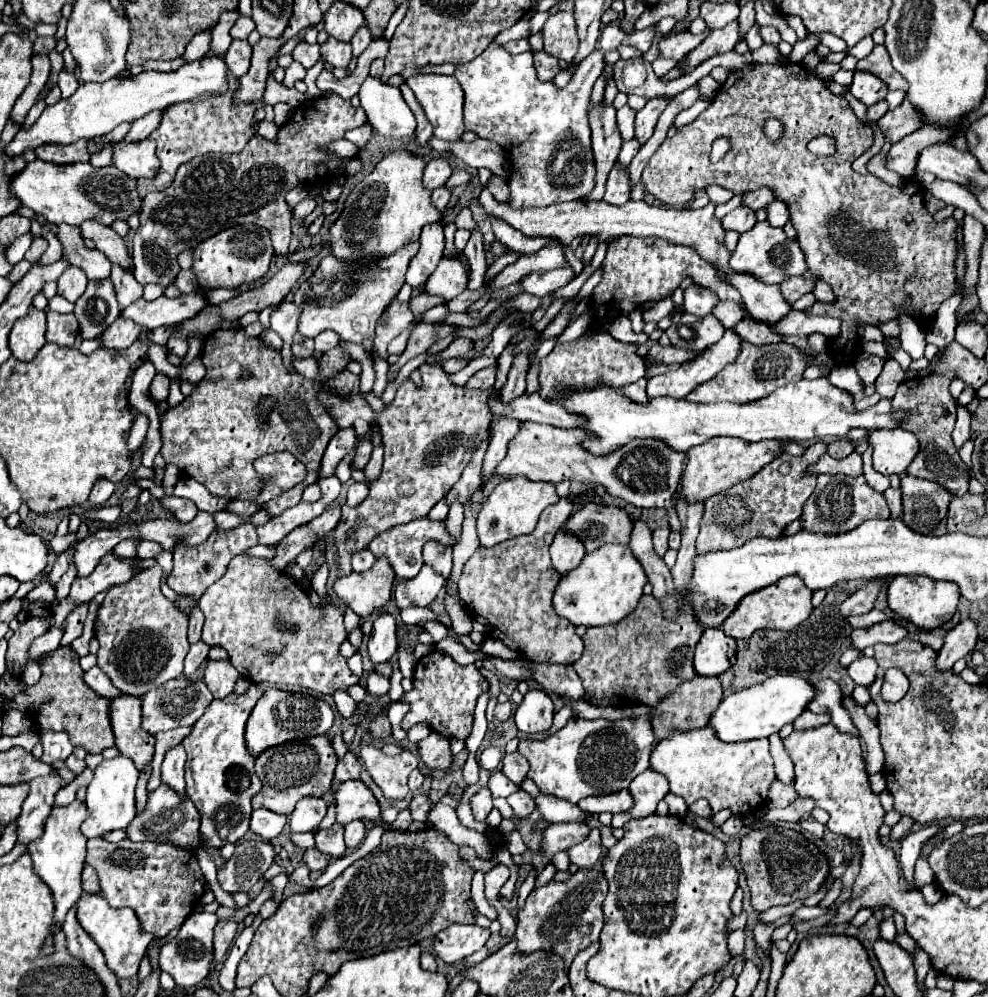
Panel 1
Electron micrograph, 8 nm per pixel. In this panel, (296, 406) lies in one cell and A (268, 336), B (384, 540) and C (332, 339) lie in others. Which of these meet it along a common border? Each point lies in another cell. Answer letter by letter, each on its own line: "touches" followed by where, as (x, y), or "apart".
A: touches (268, 346)
B: apart
C: touches (330, 349)

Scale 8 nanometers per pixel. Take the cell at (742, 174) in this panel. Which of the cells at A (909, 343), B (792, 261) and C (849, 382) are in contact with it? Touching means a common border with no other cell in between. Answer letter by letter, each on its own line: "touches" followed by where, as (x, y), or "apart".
A: touches (912, 316)
B: touches (802, 253)
C: touches (844, 363)

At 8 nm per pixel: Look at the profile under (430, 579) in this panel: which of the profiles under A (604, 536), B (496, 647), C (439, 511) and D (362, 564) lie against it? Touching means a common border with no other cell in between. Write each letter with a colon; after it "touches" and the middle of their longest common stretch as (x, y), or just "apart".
A: apart
B: apart
C: apart
D: apart

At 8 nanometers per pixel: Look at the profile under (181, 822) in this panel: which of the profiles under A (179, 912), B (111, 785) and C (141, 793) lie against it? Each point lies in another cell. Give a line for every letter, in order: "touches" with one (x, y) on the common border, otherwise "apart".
A: touches (162, 841)
B: touches (130, 821)
C: touches (144, 804)

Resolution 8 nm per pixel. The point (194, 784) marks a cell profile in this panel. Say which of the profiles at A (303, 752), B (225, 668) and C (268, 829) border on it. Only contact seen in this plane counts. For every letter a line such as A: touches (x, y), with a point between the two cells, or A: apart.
A: touches (258, 779)
B: touches (224, 698)
C: touches (249, 819)

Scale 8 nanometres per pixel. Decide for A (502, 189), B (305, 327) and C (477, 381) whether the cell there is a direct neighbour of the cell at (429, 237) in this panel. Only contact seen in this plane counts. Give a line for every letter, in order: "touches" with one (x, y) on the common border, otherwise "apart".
A: apart
B: touches (413, 256)
C: apart

